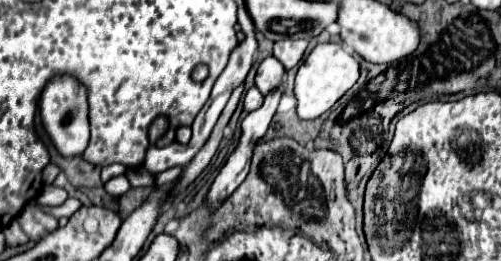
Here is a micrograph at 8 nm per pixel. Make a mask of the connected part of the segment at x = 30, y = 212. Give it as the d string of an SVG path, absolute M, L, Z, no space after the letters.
M27 205L19 215L17 215L17 221L21 225L21 229L25 231L25 235L31 239L31 241L41 241L47 233L55 231L59 225L57 225L57 219L43 213L39 207L31 207Z

